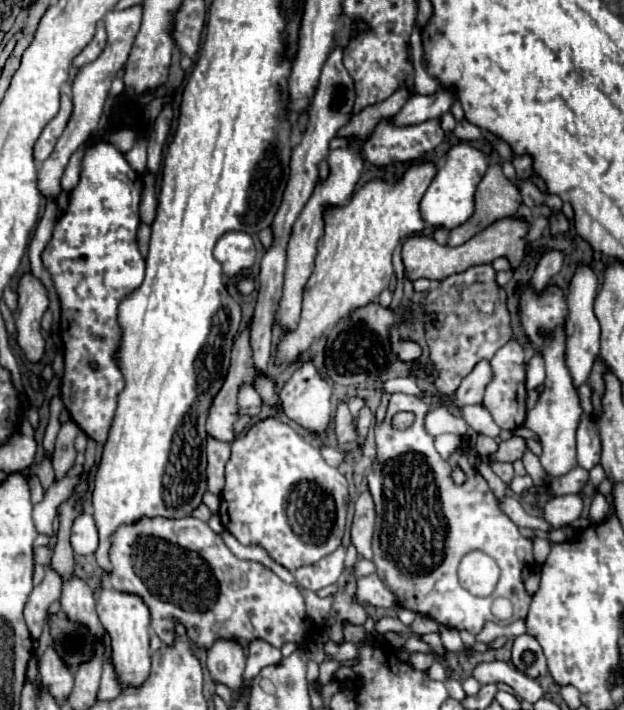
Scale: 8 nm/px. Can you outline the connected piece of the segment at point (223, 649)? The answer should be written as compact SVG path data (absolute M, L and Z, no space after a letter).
M217 641L207 653L207 669L215 683L227 685L239 693L243 687L245 671L245 649L235 641Z

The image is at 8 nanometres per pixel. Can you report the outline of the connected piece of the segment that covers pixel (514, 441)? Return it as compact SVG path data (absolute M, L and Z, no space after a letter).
M513 435L511 439L507 441L501 441L499 443L499 451L495 455L491 455L491 459L497 459L497 461L517 461L523 457L523 453L527 451L527 445L525 445L525 439L523 437L517 437Z

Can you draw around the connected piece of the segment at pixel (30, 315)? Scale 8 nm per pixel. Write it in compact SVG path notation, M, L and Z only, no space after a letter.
M25 273L17 285L19 305L15 311L15 327L19 347L25 351L29 361L39 361L43 355L45 341L41 337L41 319L49 309L49 291L33 273Z

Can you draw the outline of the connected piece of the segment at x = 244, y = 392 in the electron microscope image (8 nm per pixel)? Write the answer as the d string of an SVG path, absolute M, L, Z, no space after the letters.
M253 385L241 387L239 391L239 407L241 407L241 415L249 415L249 417L257 417L261 413L262 399L253 389Z

